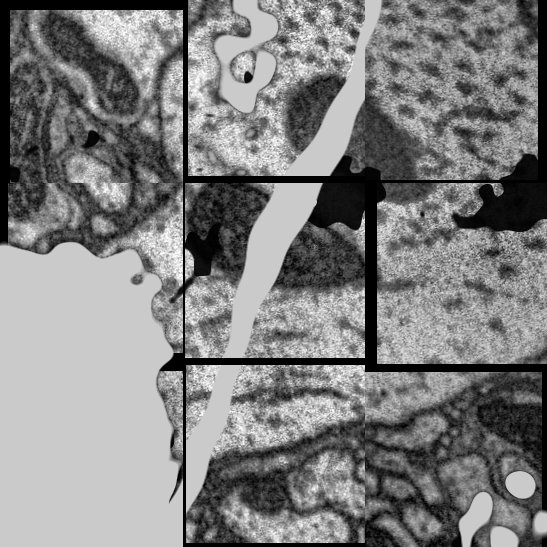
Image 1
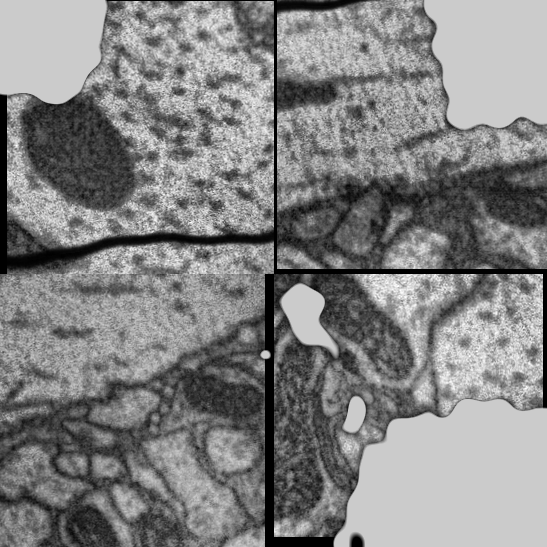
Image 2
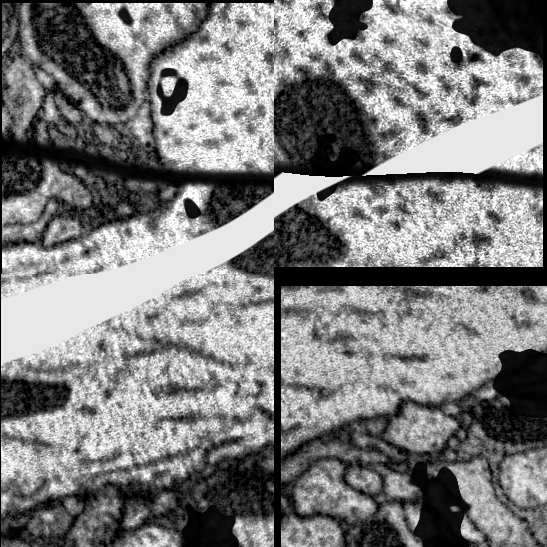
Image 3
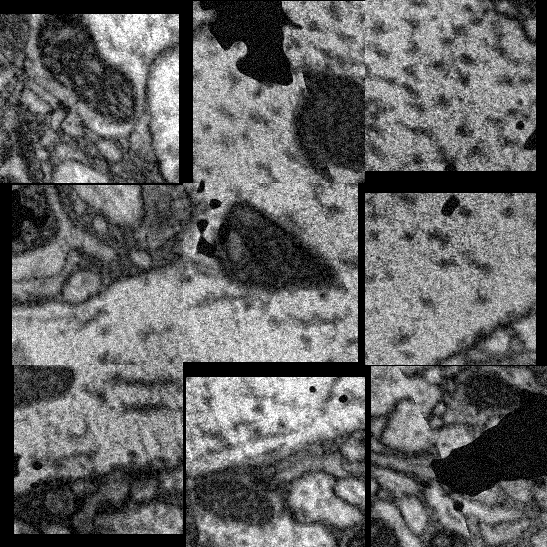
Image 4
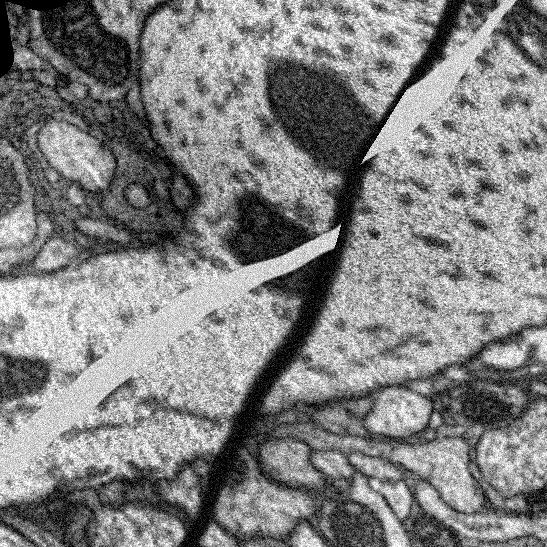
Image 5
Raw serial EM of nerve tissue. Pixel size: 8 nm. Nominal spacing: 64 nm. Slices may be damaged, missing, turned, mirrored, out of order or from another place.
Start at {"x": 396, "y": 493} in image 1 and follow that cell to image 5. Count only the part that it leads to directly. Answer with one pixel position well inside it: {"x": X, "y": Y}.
{"x": 375, "y": 468}

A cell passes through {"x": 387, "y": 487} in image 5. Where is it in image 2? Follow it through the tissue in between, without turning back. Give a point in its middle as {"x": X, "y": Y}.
{"x": 126, "y": 499}

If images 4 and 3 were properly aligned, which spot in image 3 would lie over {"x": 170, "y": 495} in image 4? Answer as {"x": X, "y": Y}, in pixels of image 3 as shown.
{"x": 161, "y": 514}

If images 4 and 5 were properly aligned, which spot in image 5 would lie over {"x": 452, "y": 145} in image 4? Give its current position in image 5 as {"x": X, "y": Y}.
{"x": 471, "y": 181}

